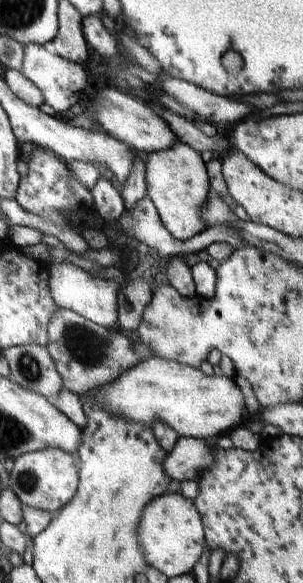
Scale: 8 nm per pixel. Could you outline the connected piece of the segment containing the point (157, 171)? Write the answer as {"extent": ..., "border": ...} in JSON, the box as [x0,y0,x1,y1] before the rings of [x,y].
{"extent":[144,142,210,241],"border":[[[175,142],[167,149],[146,155],[144,162],[147,195],[155,204],[165,229],[179,241],[187,241],[205,230],[199,212],[206,202],[210,185],[202,154],[183,142]]]}

